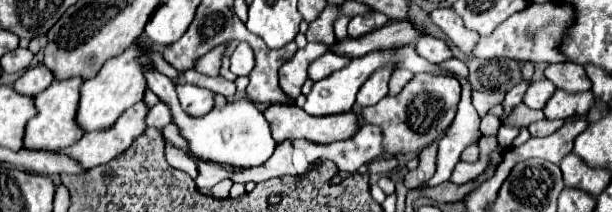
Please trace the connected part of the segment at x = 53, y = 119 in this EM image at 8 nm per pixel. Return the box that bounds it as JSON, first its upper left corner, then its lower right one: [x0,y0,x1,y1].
[23,78,83,150]

